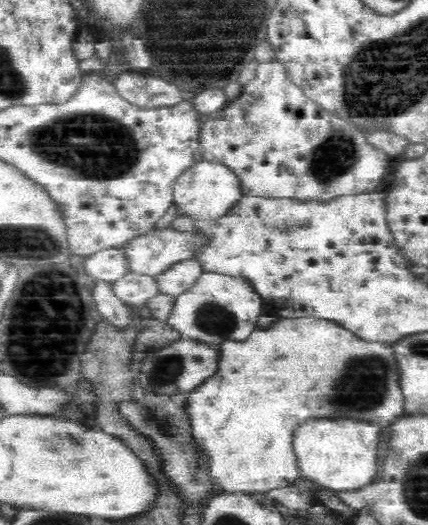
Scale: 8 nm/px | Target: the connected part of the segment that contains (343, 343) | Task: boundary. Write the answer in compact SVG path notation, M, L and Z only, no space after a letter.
M302 317L297 319L279 318L267 329L256 329L253 335L249 334L243 341L225 341L219 347L223 352L221 367L217 375L207 379L200 386L187 394L189 400L189 413L192 417L193 436L201 442L203 448L211 454L211 474L217 478L217 488L225 492L255 493L261 496L271 489L293 486L301 476L298 466L298 457L293 448L293 439L298 427L305 424L309 419L324 418L337 419L349 417L350 419L365 421L380 421L380 423L393 423L399 417L404 416L404 395L401 389L401 364L395 352L395 343L385 340L368 340L343 327L337 322L326 319L315 319L313 317Z

